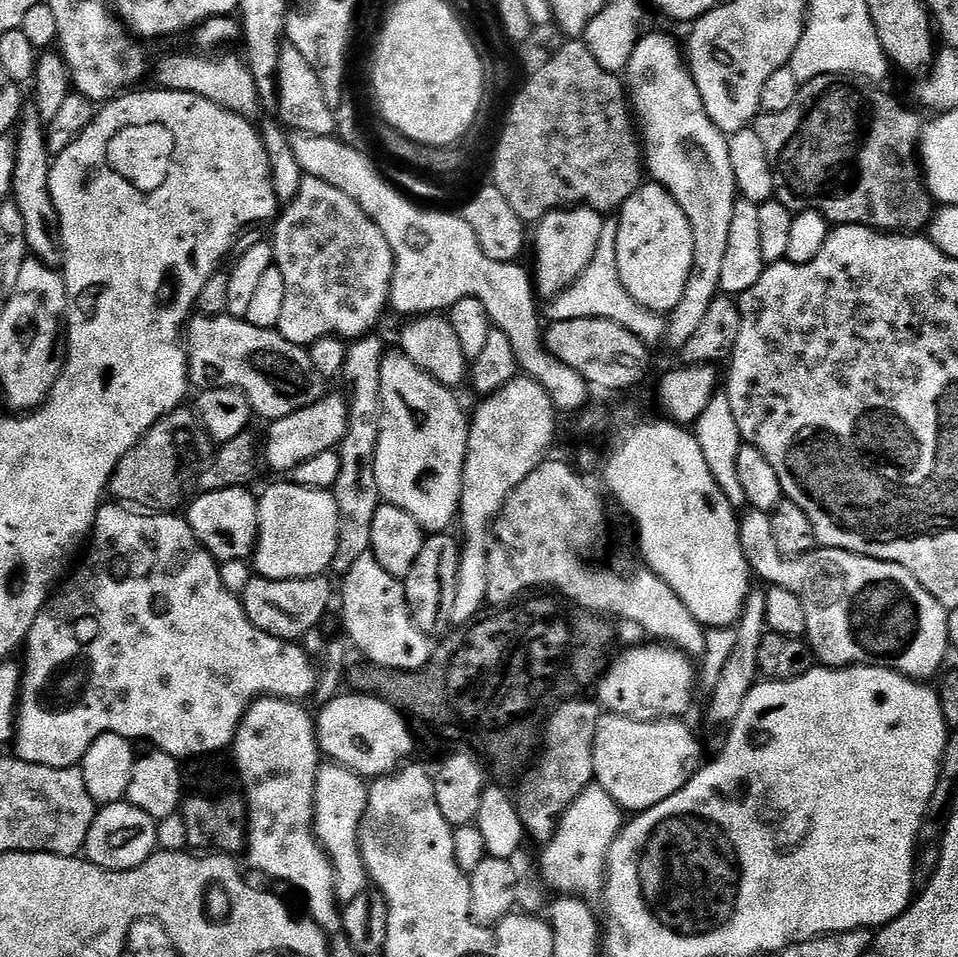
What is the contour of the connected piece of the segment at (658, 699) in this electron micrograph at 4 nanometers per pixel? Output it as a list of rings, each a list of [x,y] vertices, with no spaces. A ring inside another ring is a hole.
[[[648,642],[641,648],[628,648],[620,657],[609,663],[607,671],[598,681],[600,688],[599,703],[609,713],[629,716],[632,720],[670,720],[683,717],[684,711],[692,704],[692,687],[696,684],[696,672],[692,669],[693,661],[678,648],[664,642]]]

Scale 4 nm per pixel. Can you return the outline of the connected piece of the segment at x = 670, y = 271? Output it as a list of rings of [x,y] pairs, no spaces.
[[[641,184],[620,208],[616,224],[618,242],[618,278],[626,286],[626,294],[651,312],[671,314],[682,302],[686,278],[694,262],[694,234],[682,206],[661,184]]]

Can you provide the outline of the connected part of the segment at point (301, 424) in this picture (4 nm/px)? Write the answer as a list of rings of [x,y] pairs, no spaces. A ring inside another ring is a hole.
[[[325,395],[314,406],[306,406],[281,420],[273,420],[267,425],[268,441],[262,444],[262,460],[276,472],[295,473],[302,462],[315,458],[317,454],[326,454],[339,449],[346,438],[348,429],[348,401],[343,395]]]

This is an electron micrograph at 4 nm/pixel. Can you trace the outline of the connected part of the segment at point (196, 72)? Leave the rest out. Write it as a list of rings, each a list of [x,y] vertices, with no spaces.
[[[224,50],[219,54],[200,54],[204,56],[195,56],[192,52],[184,52],[181,56],[168,56],[156,68],[156,80],[161,89],[169,92],[189,92],[190,94],[198,94],[202,98],[206,98],[210,102],[214,102],[218,106],[222,106],[226,110],[230,110],[234,114],[238,114],[242,118],[255,121],[256,115],[262,111],[260,103],[260,95],[258,94],[258,86],[254,86],[254,74],[250,74],[248,69],[248,61],[243,55],[235,56],[232,50]]]

